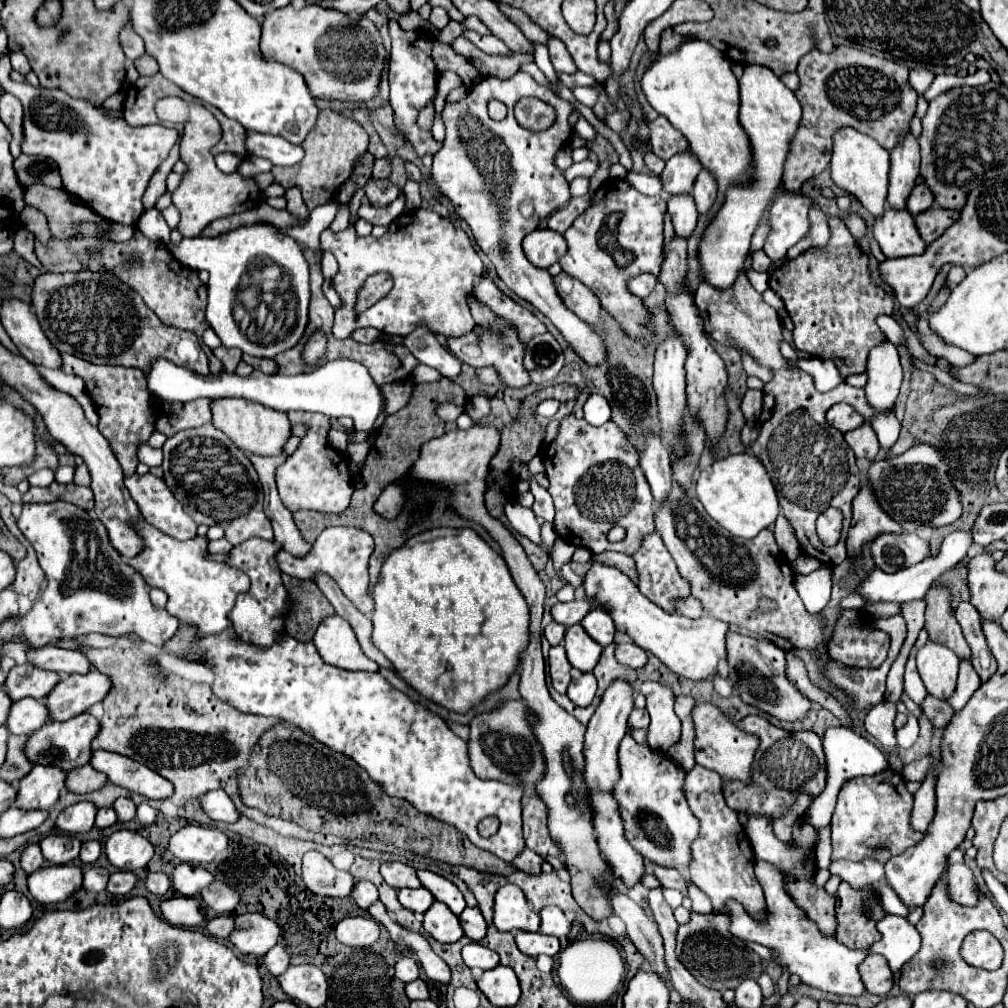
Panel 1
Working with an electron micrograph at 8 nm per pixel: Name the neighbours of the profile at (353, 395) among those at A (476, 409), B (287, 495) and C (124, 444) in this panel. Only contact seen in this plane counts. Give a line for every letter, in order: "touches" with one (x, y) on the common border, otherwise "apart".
A: apart
B: touches (313, 412)
C: touches (147, 388)

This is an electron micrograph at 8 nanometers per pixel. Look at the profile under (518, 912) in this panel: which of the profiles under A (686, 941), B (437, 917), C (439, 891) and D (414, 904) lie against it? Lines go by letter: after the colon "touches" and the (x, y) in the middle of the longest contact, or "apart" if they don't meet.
A: apart
B: apart
C: apart
D: apart

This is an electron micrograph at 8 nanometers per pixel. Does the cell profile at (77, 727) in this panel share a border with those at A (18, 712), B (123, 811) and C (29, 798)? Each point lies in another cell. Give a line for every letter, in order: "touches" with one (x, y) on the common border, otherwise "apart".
A: touches (40, 727)
B: apart
C: touches (51, 765)

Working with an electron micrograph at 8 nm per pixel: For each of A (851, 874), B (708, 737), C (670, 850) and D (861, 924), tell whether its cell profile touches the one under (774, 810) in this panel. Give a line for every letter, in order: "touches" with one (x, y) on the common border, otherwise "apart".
A: apart
B: touches (753, 756)
C: apart
D: apart

